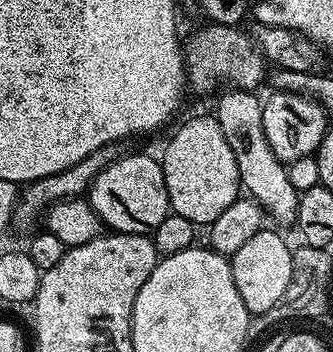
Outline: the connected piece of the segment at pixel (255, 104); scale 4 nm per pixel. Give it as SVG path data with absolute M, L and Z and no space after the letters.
M227 89L213 110L213 117L221 125L221 133L225 133L225 141L229 141L233 157L237 157L237 173L242 190L263 208L270 220L272 218L289 227L294 224L300 192L295 191L291 184L287 176L288 168L276 157L273 149L269 149L269 141L265 141L265 127L261 125L262 112L260 96L255 96L247 89Z

